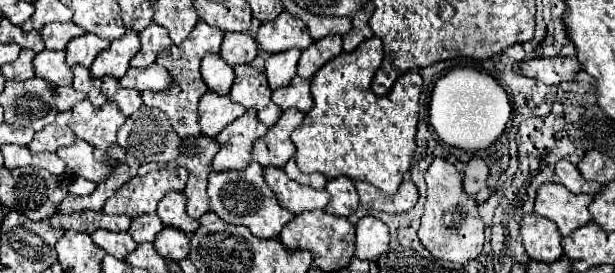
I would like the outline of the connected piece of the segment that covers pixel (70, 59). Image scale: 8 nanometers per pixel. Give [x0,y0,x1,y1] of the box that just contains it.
[65,33,109,67]

